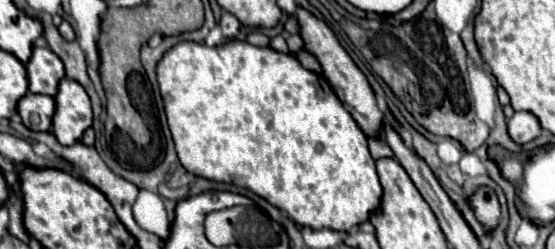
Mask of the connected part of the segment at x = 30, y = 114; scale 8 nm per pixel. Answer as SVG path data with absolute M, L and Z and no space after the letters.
M26 93L18 101L18 113L22 117L22 123L32 131L50 131L54 109L56 103L50 95Z

